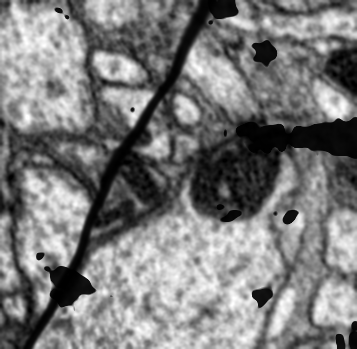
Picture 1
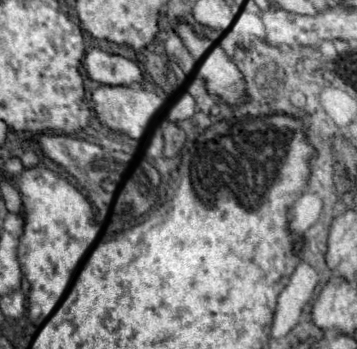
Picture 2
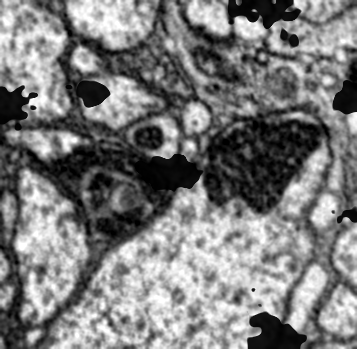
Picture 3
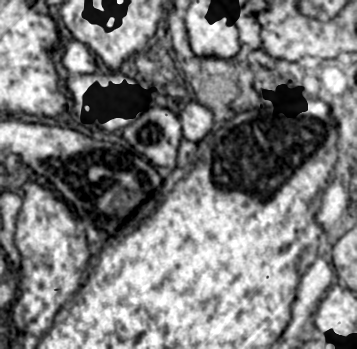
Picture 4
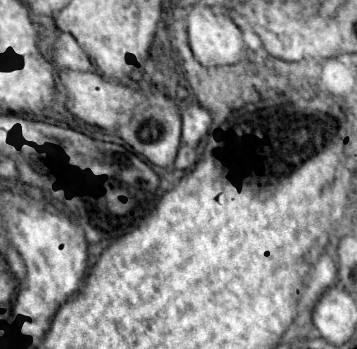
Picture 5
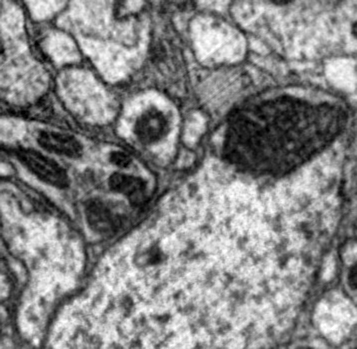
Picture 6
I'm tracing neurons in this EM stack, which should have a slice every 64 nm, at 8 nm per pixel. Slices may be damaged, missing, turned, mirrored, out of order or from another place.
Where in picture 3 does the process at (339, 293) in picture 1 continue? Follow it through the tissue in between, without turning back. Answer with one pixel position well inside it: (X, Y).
(341, 315)

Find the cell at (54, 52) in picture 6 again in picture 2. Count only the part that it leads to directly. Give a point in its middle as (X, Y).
(100, 66)

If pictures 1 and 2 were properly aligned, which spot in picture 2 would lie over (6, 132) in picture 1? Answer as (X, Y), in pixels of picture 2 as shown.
(0, 130)

